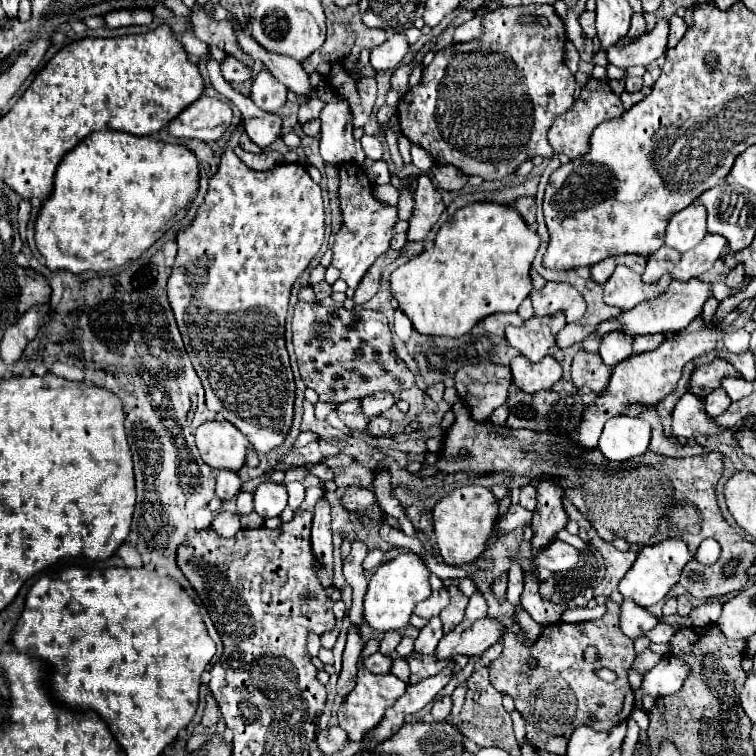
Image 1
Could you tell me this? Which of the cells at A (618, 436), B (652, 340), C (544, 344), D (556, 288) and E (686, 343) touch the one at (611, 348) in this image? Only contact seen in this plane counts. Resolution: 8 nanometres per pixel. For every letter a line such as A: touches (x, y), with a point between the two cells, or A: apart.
A: apart
B: touches (631, 345)
C: apart
D: apart
E: touches (624, 360)

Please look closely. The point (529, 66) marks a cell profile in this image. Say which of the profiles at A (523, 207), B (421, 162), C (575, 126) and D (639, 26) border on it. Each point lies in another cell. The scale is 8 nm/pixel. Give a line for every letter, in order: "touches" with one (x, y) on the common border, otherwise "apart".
A: apart
B: touches (425, 151)
C: touches (552, 123)
D: apart

